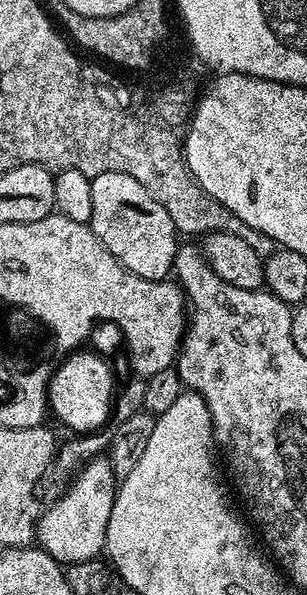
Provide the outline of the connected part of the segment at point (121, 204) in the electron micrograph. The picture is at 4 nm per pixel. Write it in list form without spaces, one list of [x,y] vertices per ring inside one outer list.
[[[105,172],[91,179],[93,216],[91,230],[108,252],[129,274],[150,282],[166,279],[172,273],[177,249],[177,231],[169,212],[145,187],[121,172]]]

